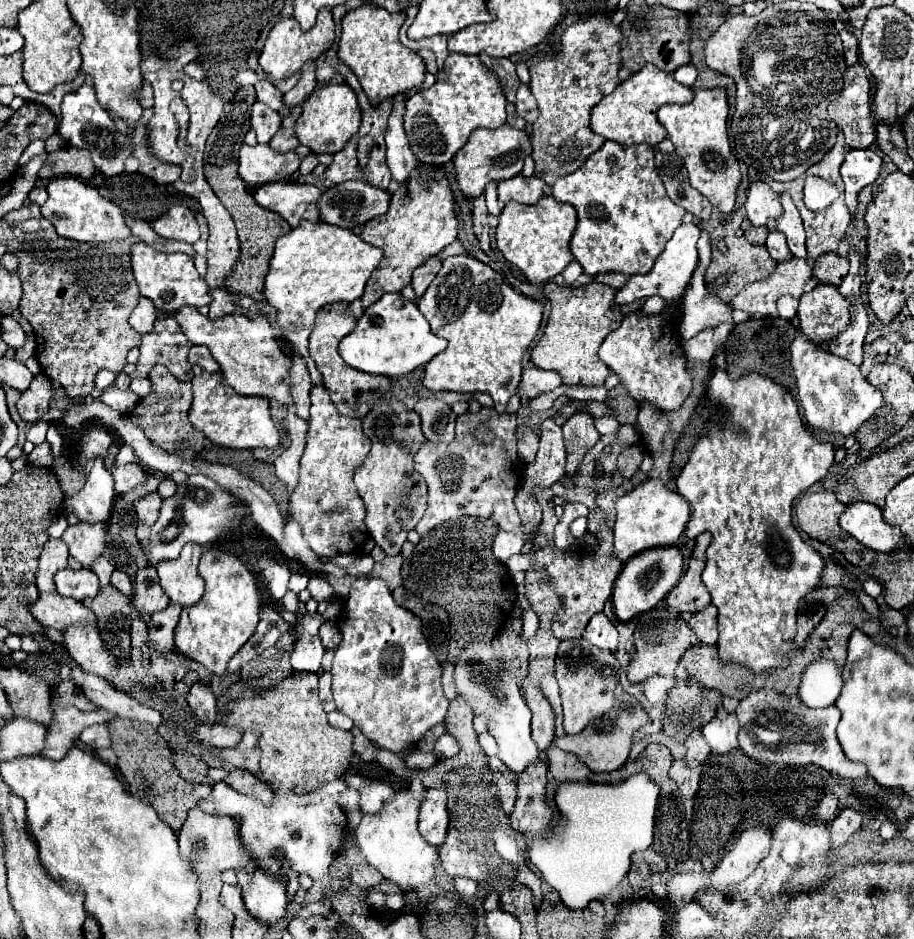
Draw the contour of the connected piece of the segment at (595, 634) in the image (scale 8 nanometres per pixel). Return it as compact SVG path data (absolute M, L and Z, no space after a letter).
M595 614L587 628L585 628L585 634L583 634L585 640L589 640L593 646L597 648L607 648L611 652L617 650L617 644L619 644L619 634L617 634L617 628L609 622L609 618L605 614Z

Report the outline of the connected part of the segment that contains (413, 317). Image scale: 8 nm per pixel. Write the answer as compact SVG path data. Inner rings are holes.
M393 292L385 294L379 302L375 302L363 312L363 316L357 322L357 328L341 340L339 354L355 370L399 378L427 364L433 356L437 356L445 348L447 340L431 332L429 322L419 312L417 304Z

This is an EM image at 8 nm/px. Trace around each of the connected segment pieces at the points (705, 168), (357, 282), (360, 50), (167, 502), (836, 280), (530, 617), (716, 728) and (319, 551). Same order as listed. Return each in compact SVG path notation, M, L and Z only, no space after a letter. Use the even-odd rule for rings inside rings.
M725 88L695 90L693 102L683 106L679 104L661 106L657 112L659 122L667 128L669 138L675 144L675 152L685 162L691 186L703 192L719 212L731 212L735 208L737 188L741 184L739 162L729 146L727 114L729 114L729 104L727 104Z
M301 220L295 230L291 230L285 236L279 236L275 242L275 252L269 262L269 272L265 276L265 288L263 298L265 302L277 310L277 324L283 330L299 330L299 328L311 328L315 322L315 314L325 304L335 302L347 302L351 304L363 294L365 282L371 276L371 272L381 262L383 252L379 248L373 248L371 244L361 242L357 234L353 234L347 228L339 228L327 222L307 222Z
M365 2L357 10L349 10L343 16L337 58L355 72L373 104L393 98L399 92L411 92L411 88L421 84L425 78L423 58L399 42L399 28L405 20L405 12L387 12L385 8L371 2Z
M201 474L189 476L187 484L181 484L171 498L163 500L159 520L151 532L151 540L149 540L149 544L143 544L141 550L145 552L145 556L149 556L149 562L155 566L163 558L177 558L183 544L187 544L187 542L195 542L195 544L203 546L203 544L209 544L209 542L215 542L215 540L227 536L229 532L233 532L233 528L237 530L245 518L247 518L247 506L243 500L239 500L237 496L233 496L231 492L221 488L211 478L205 478ZM167 526L179 528L177 538L173 538L171 542L165 542L163 534L161 534L163 528L167 528Z
M825 254L815 260L813 266L813 276L821 284L831 284L831 286L841 286L843 278L847 276L849 270L849 260L839 256L839 254Z
M531 608L525 610L525 612L523 612L523 632L529 632L531 636L535 636L537 628L539 628L539 618L537 618L537 614L535 614Z
M721 710L701 730L703 730L703 736L715 754L725 754L725 752L731 752L733 748L737 748L739 720L735 714L727 714Z
M317 384L311 388L311 416L307 420L307 446L305 454L301 458L301 472L299 472L299 484L291 492L291 518L299 522L303 530L303 538L309 542L311 550L319 558L335 558L341 554L361 552L363 542L369 538L365 528L365 504L359 498L355 484L353 484L353 472L359 468L365 460L365 456L371 450L371 440L363 434L361 418L349 418L339 414L335 404L329 398L329 392L323 384Z

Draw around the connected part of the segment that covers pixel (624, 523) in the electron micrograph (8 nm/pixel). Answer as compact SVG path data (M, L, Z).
M651 478L635 486L631 492L627 492L625 496L617 500L617 516L615 516L615 526L613 526L617 558L627 562L631 556L643 550L675 544L681 538L689 516L691 516L689 502L681 498L677 492L669 490L663 484L663 480Z

